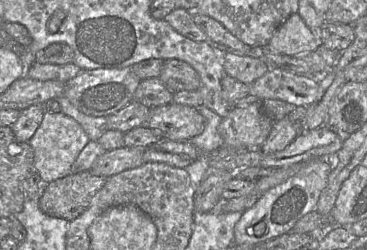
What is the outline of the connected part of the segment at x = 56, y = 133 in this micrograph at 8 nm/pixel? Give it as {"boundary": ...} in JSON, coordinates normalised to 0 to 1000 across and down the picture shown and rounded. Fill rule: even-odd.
{"boundary":[[[166,444],[120,448],[117,480],[79,560],[93,612],[90,676],[104,688],[123,732],[172,712],[196,692],[196,668],[213,620],[245,564],[221,500]]]}

